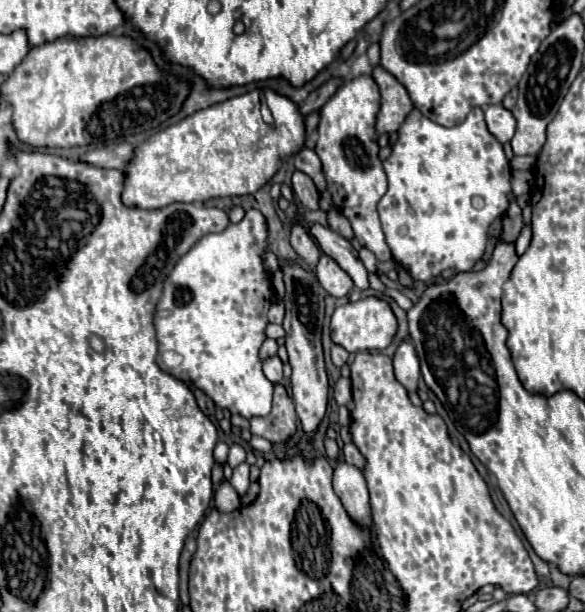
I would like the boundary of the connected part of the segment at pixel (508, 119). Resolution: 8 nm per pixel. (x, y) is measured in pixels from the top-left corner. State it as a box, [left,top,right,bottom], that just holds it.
[485,105,515,143]

